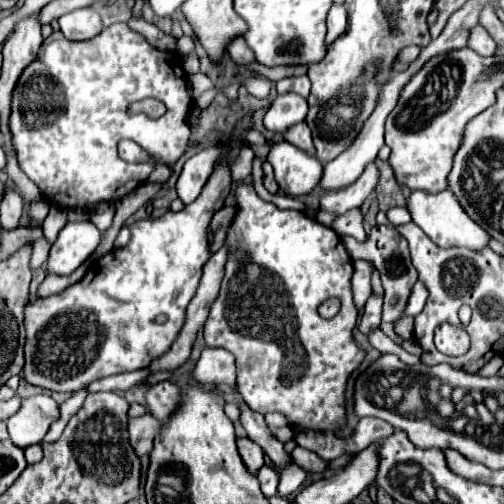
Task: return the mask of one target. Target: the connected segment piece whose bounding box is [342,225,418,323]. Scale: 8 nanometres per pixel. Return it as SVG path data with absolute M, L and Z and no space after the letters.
M374 225L366 243L358 243L354 237L344 237L342 243L346 245L346 249L348 249L348 253L350 253L352 259L370 259L376 265L376 269L380 273L380 279L382 279L382 287L384 287L382 321L394 323L402 315L402 311L406 307L406 301L410 297L412 285L418 279L416 269L414 269L412 259L410 259L408 241L396 231L396 227L390 227L390 225Z

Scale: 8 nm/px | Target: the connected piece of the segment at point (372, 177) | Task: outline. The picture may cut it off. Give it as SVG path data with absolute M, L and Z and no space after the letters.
M370 163L360 175L360 179L354 181L352 185L338 189L338 191L326 191L320 197L320 211L334 213L336 215L334 221L336 221L346 211L360 207L364 199L370 195L370 191L376 187L376 183L378 183L378 169L374 163Z

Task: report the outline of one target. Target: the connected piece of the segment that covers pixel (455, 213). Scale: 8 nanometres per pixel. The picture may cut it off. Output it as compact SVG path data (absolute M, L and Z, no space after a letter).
M416 189L406 199L406 207L412 215L412 221L440 247L480 249L480 247L486 247L488 241L490 241L490 235L466 215L466 211L462 209L462 205L458 203L456 195L450 189L440 191L440 193L430 193L430 191L424 191L424 189Z

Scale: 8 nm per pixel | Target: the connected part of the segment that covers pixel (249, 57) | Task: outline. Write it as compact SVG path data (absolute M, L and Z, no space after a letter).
M234 37L234 39L228 43L228 49L226 49L226 51L228 51L230 59L232 59L234 63L238 63L238 65L254 61L252 51L248 49L248 45L244 43L244 39L242 39L242 37Z

